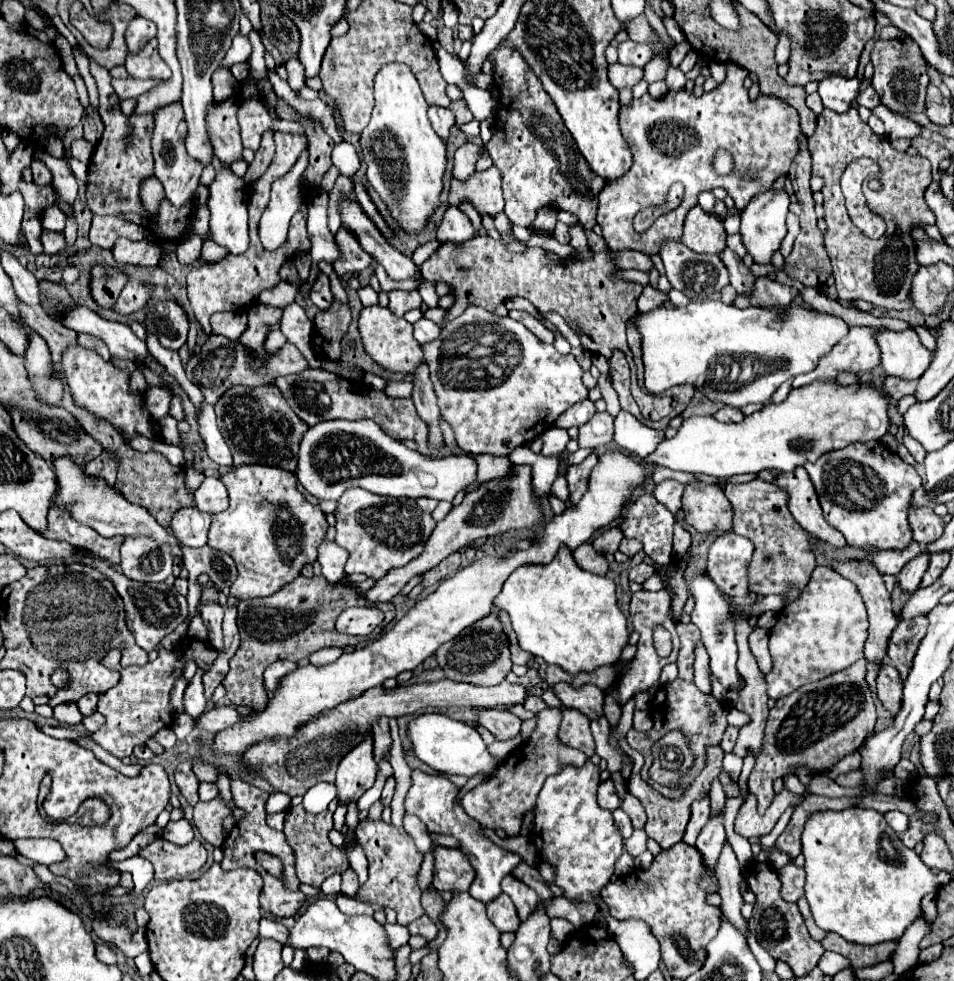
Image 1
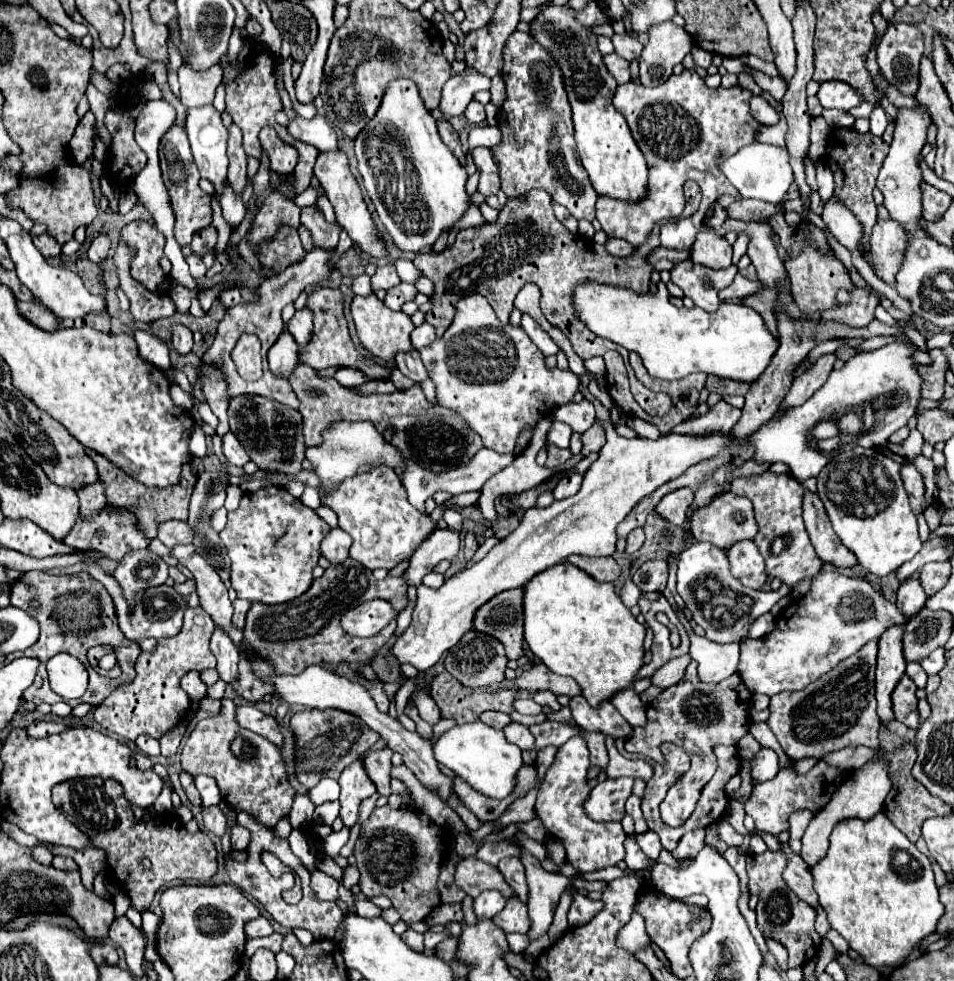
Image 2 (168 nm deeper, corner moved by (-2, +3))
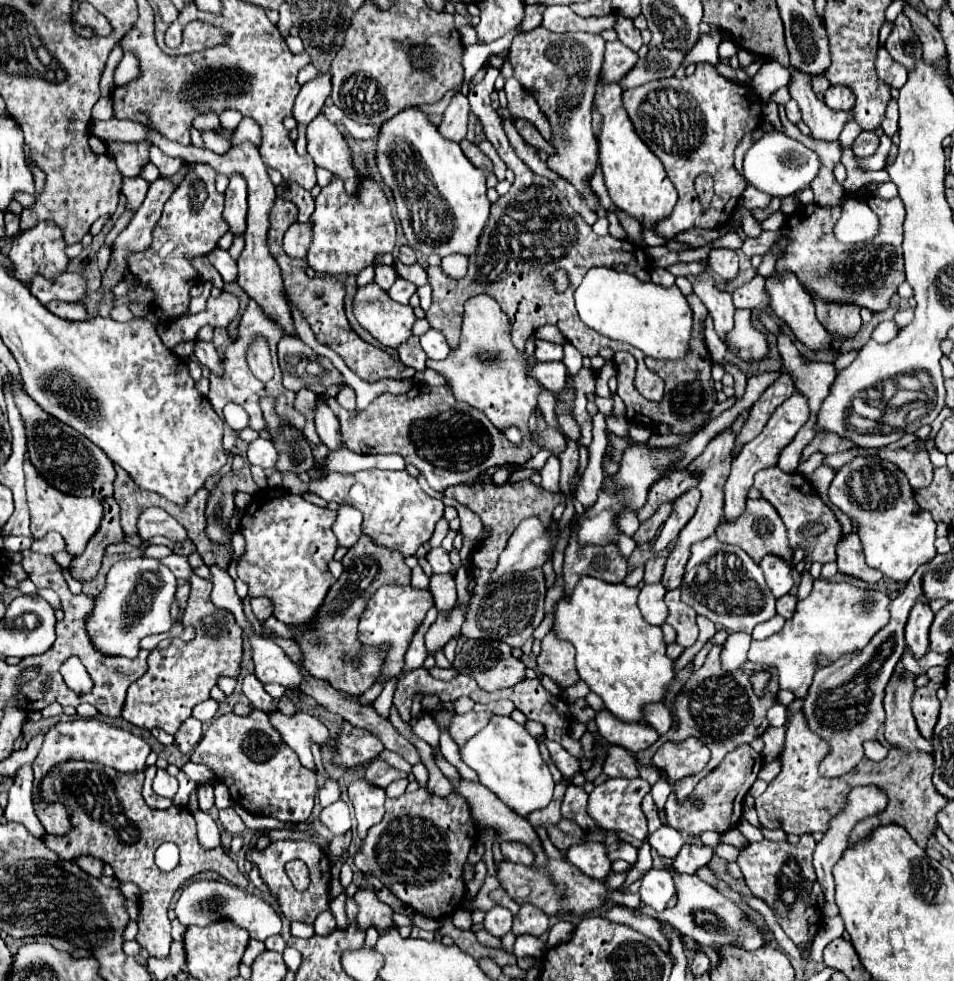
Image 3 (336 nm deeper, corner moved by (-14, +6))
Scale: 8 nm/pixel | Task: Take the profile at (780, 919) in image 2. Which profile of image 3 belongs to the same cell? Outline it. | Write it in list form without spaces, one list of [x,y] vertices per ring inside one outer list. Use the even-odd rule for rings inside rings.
[[[812,834],[800,836],[798,844],[790,842],[754,842],[738,856],[738,866],[744,874],[744,880],[754,896],[762,898],[772,912],[776,914],[782,930],[792,938],[792,942],[800,950],[810,950],[814,936],[822,928],[822,912],[812,904],[810,892],[814,884],[814,868],[812,868],[812,852],[814,838]]]

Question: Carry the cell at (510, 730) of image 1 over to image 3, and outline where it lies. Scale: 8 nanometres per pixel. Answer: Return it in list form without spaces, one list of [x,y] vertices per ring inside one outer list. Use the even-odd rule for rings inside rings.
[[[536,736],[536,740],[538,740],[538,744],[546,744],[548,752],[550,752],[550,756],[552,756],[552,762],[558,766],[558,770],[560,770],[568,780],[572,780],[572,776],[574,776],[576,772],[580,772],[580,762],[578,762],[578,758],[570,756],[558,742],[550,742],[550,740],[546,740],[546,736]]]

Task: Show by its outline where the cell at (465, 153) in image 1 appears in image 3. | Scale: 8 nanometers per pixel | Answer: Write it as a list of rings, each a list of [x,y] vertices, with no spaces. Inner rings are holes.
[[[542,26],[538,30],[518,34],[508,54],[508,60],[514,66],[514,78],[536,98],[540,112],[550,124],[550,144],[554,146],[554,154],[548,156],[546,164],[558,176],[576,186],[588,208],[594,212],[598,206],[598,194],[592,190],[590,178],[598,166],[598,146],[592,132],[592,98],[598,72],[602,68],[602,58],[602,36],[588,32],[554,34]]]

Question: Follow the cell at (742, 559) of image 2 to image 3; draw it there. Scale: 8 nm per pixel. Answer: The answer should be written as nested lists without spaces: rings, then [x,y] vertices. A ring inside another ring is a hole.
[[[766,554],[766,558],[762,558],[762,562],[758,566],[762,568],[766,584],[774,592],[776,598],[790,592],[790,588],[794,586],[792,568],[786,562],[782,562],[782,558],[778,558],[774,554]]]

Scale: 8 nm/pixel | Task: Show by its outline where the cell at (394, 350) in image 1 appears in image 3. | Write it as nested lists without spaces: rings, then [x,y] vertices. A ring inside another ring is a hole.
[[[376,282],[360,286],[354,296],[354,316],[382,346],[398,348],[412,336],[416,322],[412,306],[394,302]]]

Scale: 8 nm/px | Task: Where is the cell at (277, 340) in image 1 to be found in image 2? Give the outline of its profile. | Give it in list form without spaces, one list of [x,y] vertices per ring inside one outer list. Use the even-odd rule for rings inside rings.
[[[282,331],[282,337],[278,337],[278,341],[268,351],[268,363],[270,363],[272,375],[288,381],[292,371],[300,363],[298,361],[298,349],[300,347],[294,341],[294,337],[288,331]]]

